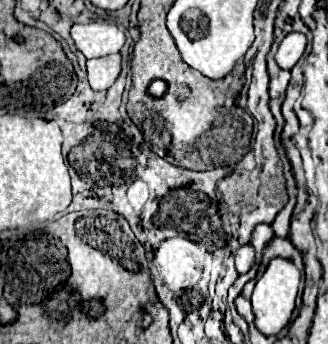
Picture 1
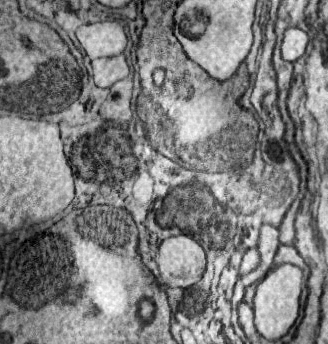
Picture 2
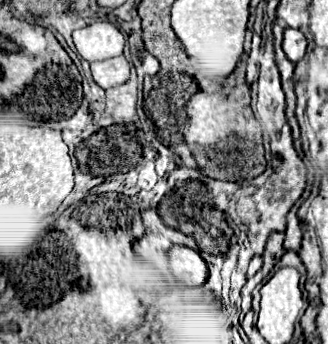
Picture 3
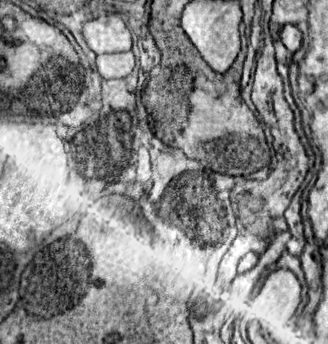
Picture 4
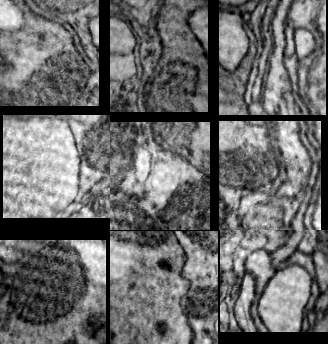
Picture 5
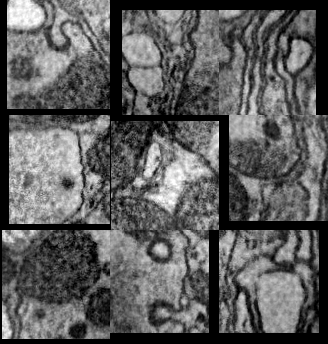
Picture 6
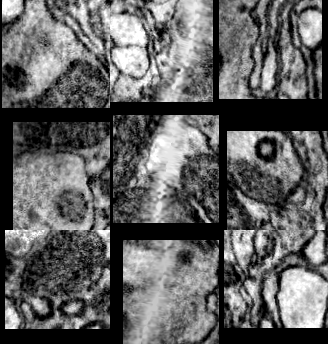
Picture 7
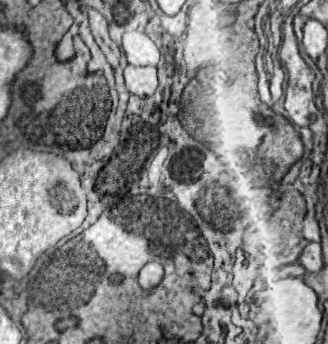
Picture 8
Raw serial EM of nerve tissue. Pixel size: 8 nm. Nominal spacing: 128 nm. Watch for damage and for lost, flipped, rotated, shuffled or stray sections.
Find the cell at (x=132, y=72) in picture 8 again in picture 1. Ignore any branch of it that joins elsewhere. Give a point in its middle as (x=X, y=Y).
(x=102, y=72)

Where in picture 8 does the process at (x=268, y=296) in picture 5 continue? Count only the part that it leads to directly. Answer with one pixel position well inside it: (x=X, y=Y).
(x=292, y=322)

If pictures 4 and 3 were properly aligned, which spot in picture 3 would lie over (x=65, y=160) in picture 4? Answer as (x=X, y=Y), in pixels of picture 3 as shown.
(x=74, y=162)

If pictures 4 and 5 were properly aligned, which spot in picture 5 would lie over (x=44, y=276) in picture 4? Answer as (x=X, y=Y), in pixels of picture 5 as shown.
(x=33, y=282)

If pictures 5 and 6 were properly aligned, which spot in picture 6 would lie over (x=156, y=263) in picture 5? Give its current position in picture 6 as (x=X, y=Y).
(x=147, y=250)

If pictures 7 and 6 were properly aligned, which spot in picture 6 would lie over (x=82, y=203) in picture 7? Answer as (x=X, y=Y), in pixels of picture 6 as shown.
(x=76, y=182)

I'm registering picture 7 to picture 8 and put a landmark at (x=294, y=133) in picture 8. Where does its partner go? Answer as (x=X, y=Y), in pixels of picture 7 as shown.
(x=300, y=153)

